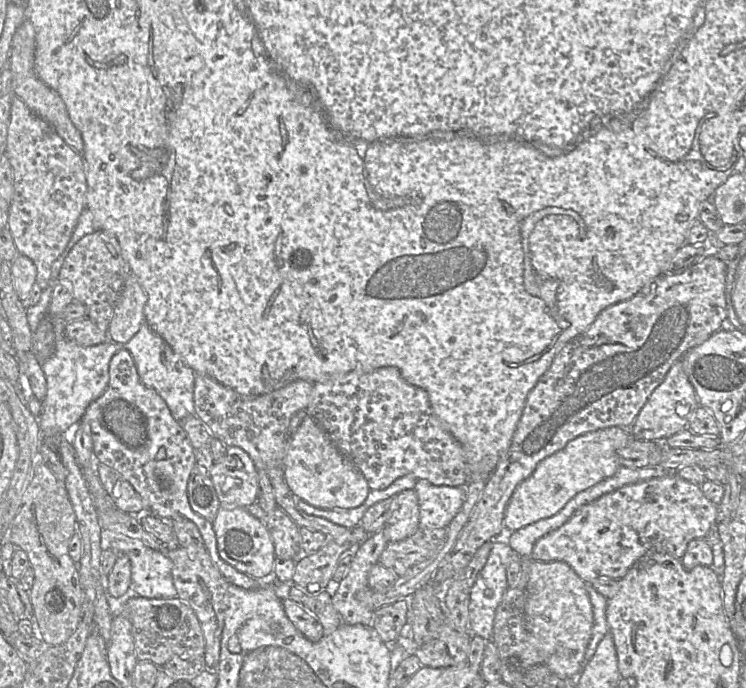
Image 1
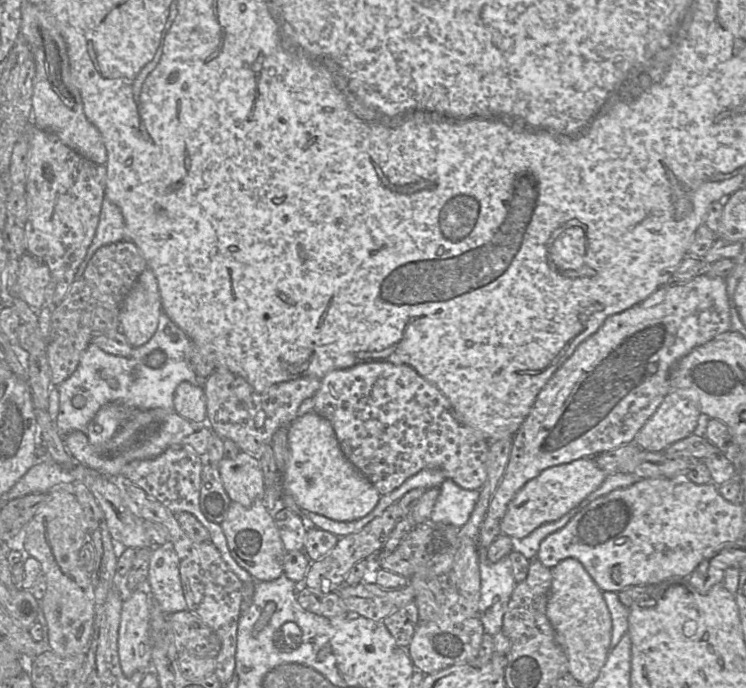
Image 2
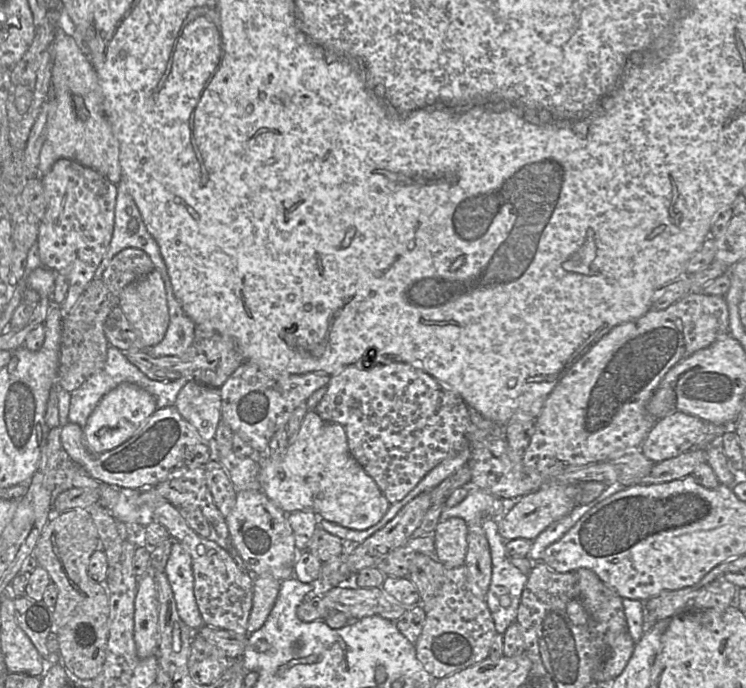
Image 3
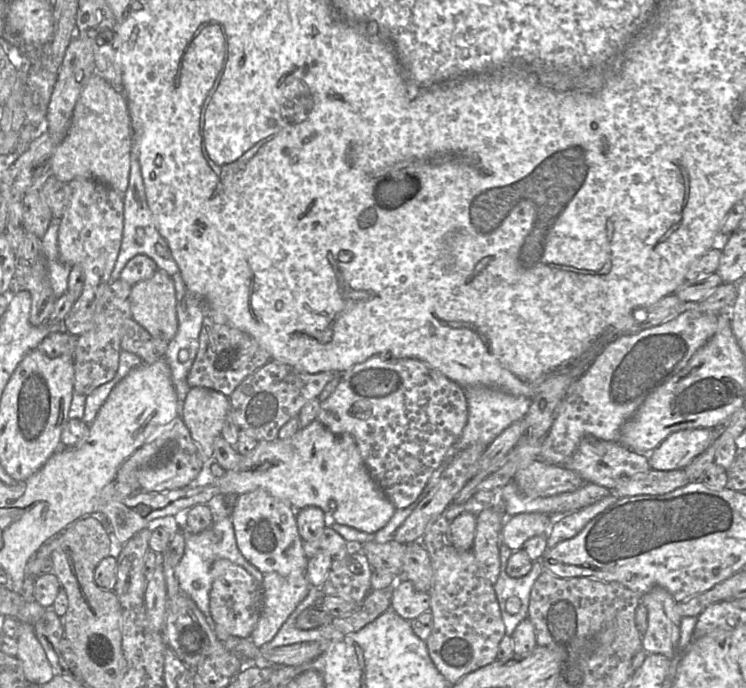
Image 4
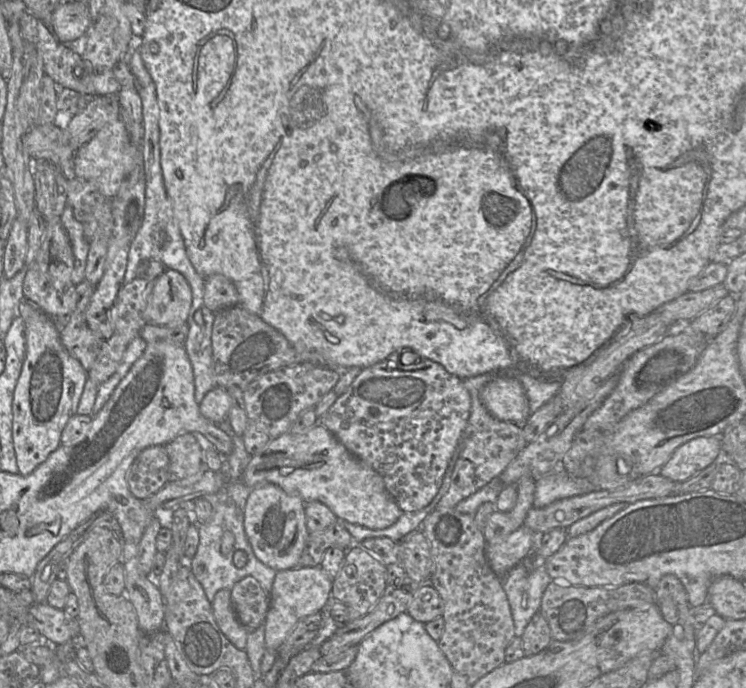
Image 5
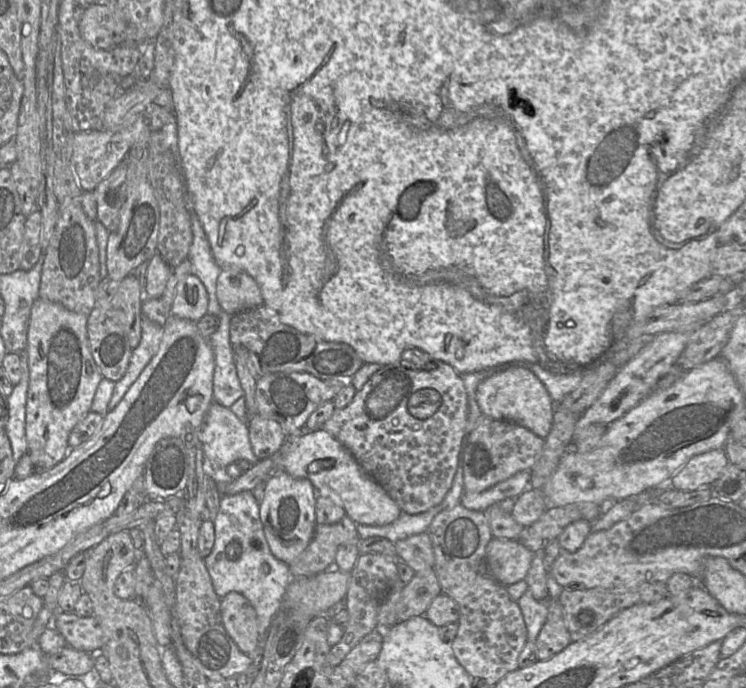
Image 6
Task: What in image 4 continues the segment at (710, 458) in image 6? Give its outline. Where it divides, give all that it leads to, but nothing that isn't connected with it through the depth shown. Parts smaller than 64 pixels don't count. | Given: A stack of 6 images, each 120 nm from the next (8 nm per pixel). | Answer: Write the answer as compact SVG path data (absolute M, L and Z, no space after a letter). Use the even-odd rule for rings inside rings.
M685 429L670 434L647 454L652 469L670 471L685 469L709 445L711 429Z

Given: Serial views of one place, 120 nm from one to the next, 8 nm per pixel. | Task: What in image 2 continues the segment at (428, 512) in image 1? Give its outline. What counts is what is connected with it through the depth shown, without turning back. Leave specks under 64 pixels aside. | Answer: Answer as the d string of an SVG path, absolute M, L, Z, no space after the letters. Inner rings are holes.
M445 480L439 489L429 522L432 525L463 527L479 499L479 490L465 489L452 480Z

